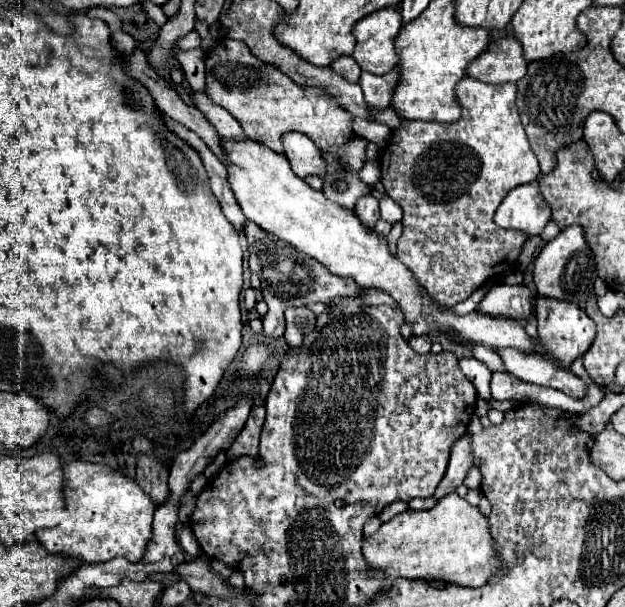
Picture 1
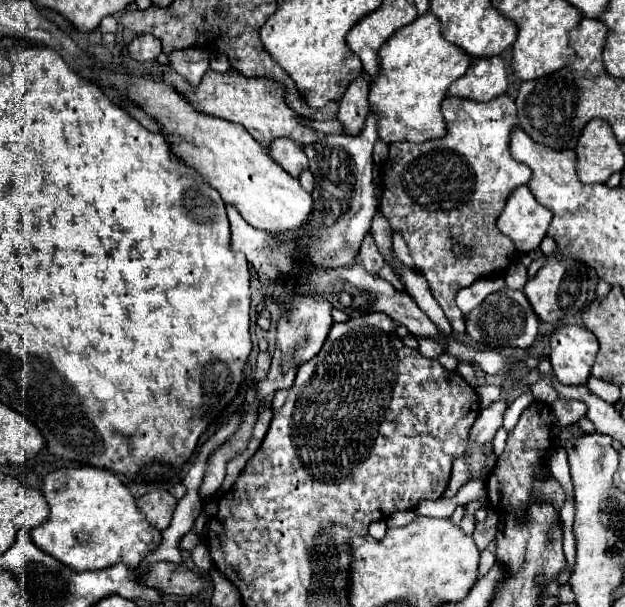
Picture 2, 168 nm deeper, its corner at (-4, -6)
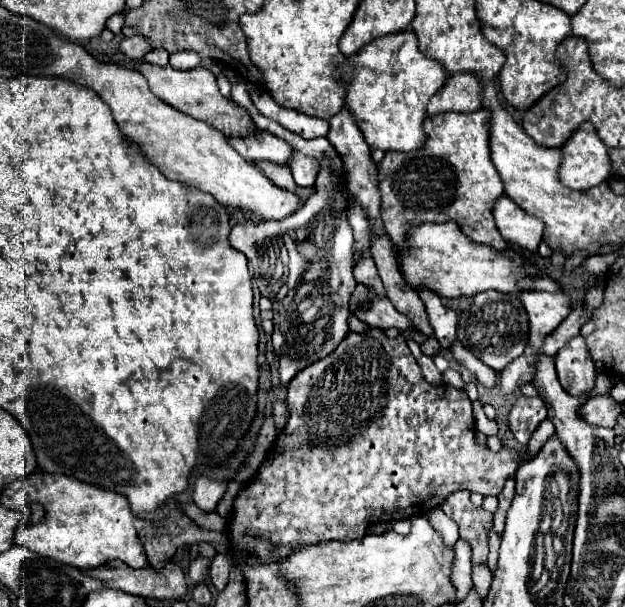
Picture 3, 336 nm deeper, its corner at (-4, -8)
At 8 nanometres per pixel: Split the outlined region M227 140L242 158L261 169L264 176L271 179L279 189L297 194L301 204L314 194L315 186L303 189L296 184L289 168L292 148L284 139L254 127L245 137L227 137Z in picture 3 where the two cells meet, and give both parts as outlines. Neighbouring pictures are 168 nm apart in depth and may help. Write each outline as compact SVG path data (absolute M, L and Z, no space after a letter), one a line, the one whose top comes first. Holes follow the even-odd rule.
M254 127L245 137L227 137L227 140L247 161L270 161L275 165L289 165L292 152L290 144L270 131Z
M251 161L251 163L256 168L261 169L264 176L271 179L273 184L278 186L279 189L288 190L293 194L297 194L301 204L306 203L307 198L315 192L315 186L303 189L303 187L296 184L289 165L275 165L270 161Z

